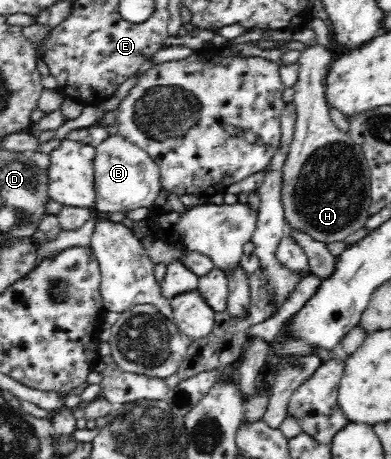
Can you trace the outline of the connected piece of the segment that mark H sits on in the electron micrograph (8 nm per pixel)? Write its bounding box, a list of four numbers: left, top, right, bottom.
[281,44,371,244]

